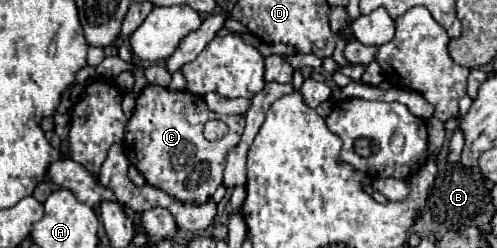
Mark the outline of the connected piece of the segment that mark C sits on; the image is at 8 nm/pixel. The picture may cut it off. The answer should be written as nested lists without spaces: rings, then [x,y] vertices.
[[[147,85],[137,97],[137,107],[127,123],[123,151],[129,163],[141,171],[149,185],[163,189],[183,203],[205,203],[221,185],[225,167],[223,141],[211,143],[203,137],[203,123],[209,119],[221,119],[227,123],[229,131],[233,131],[233,147],[239,143],[245,129],[243,115],[219,115],[213,113],[199,95]]]

